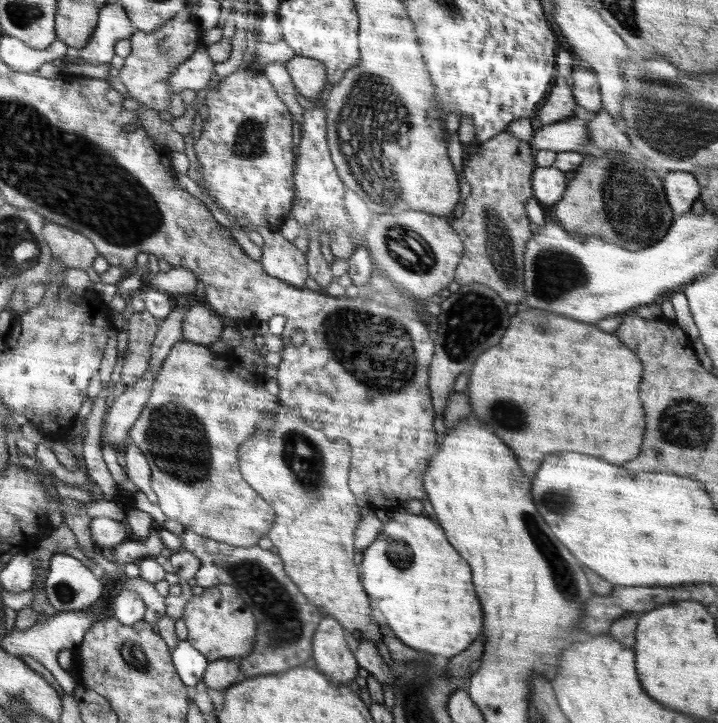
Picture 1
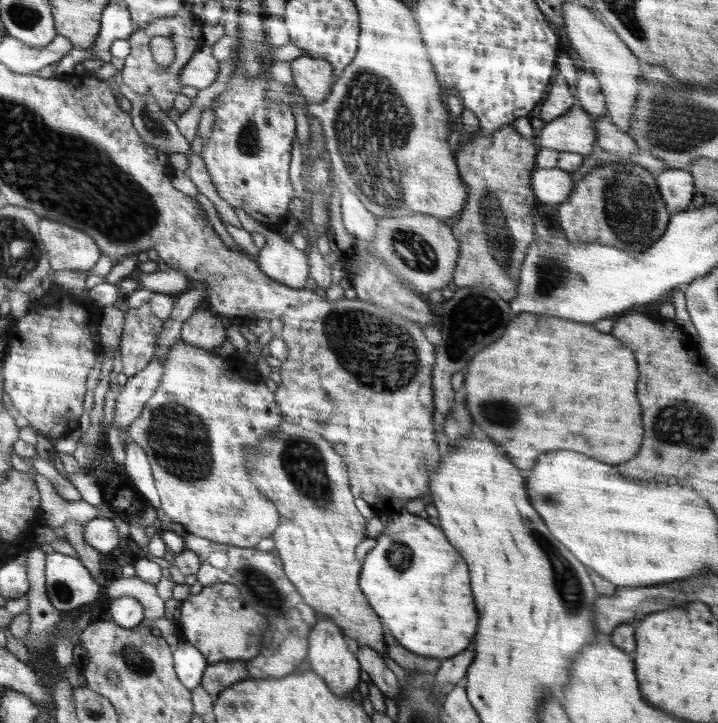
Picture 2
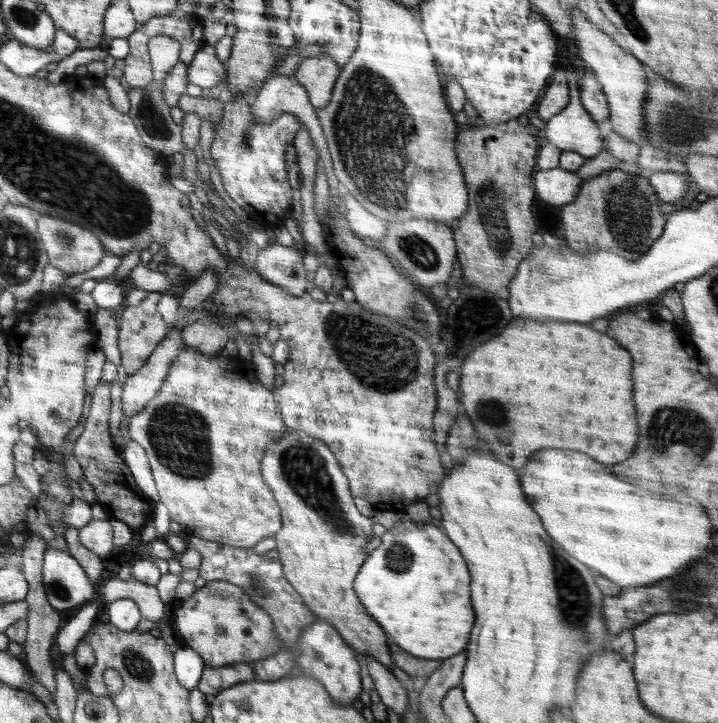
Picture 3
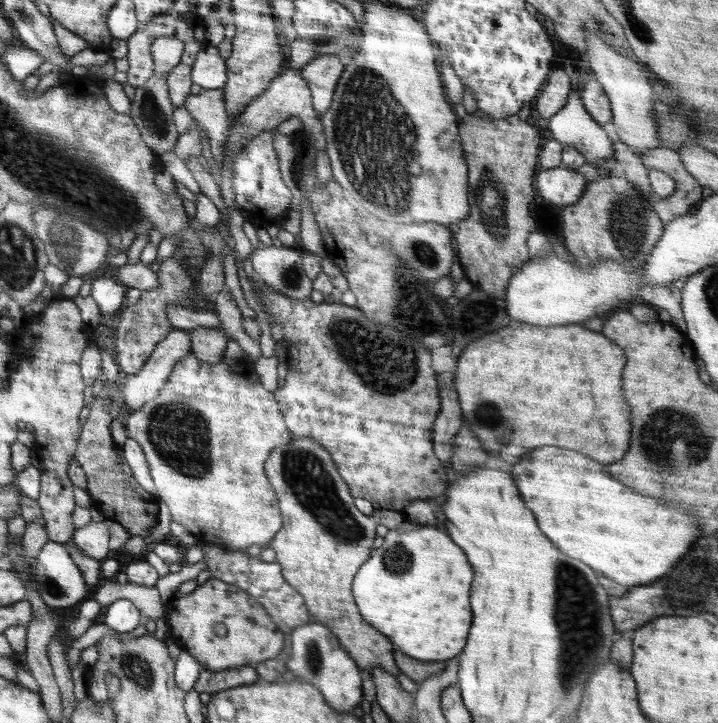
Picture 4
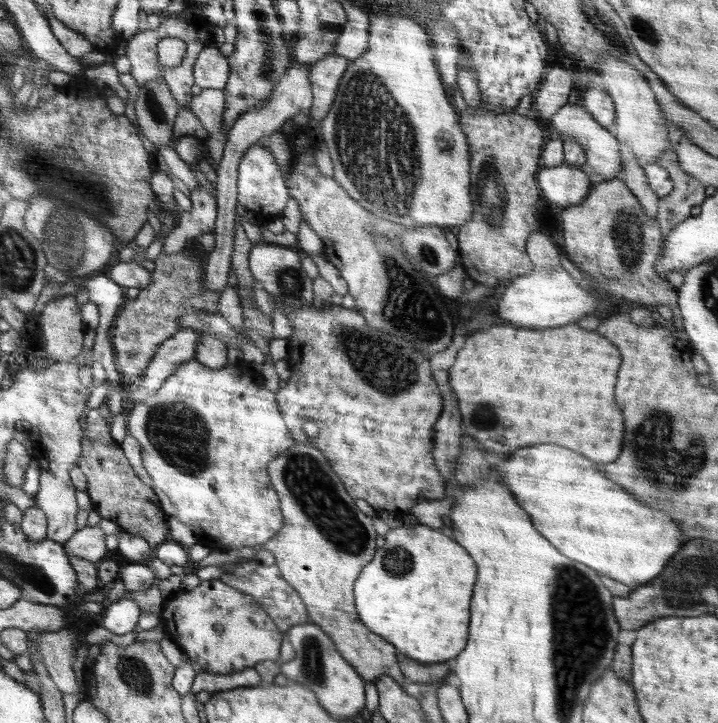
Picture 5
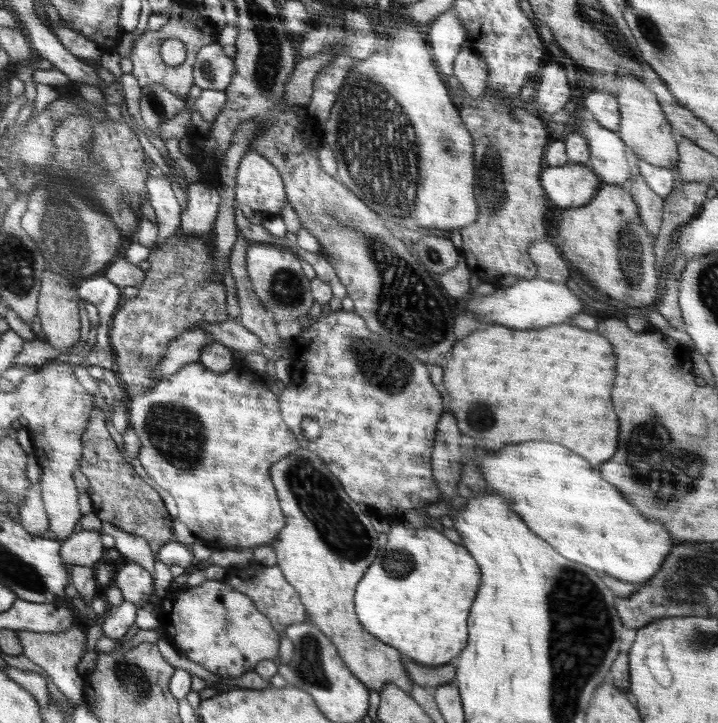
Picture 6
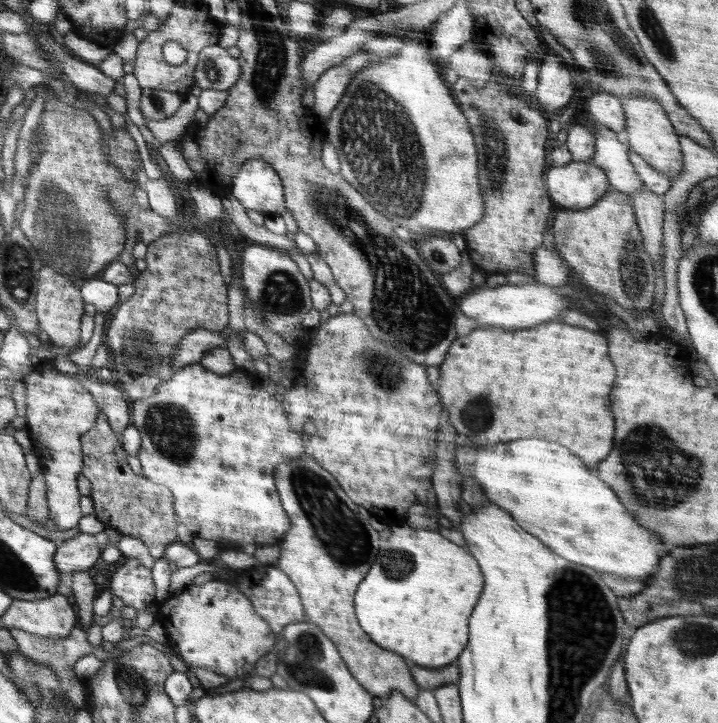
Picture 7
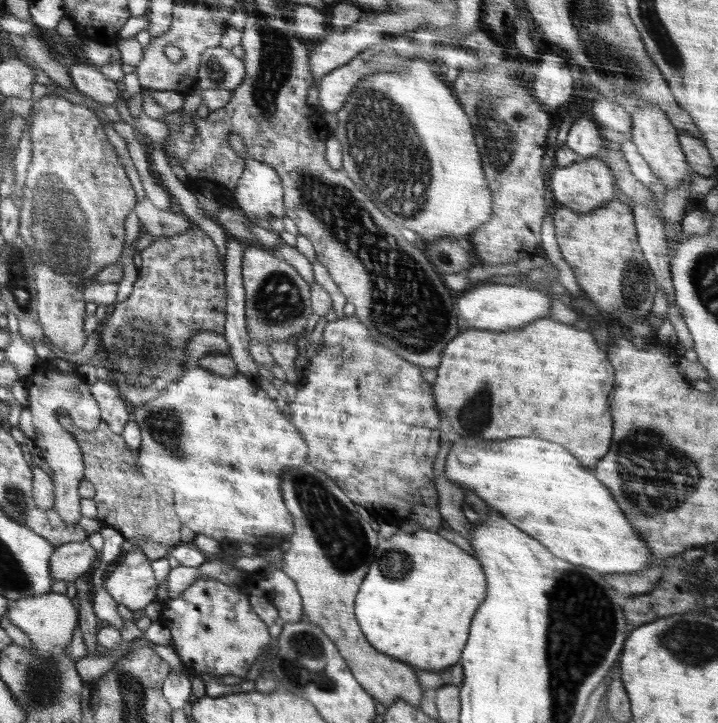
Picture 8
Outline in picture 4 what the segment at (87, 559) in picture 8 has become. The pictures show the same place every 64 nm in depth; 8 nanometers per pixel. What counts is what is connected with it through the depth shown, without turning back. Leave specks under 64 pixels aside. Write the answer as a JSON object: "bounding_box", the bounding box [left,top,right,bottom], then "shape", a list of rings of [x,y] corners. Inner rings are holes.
{"bounding_box":[73,522,110,561],"shape":[[[90,522],[74,533],[73,543],[84,554],[103,561],[110,552],[108,547],[109,537],[109,526],[105,522]]]}

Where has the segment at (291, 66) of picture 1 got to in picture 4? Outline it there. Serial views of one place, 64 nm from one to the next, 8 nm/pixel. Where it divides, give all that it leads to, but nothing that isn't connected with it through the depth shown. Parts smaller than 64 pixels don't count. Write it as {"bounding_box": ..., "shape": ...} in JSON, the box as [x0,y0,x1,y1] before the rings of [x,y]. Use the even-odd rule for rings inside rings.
{"bounding_box":[300,55,345,116],"shape":[[[336,55],[317,56],[300,70],[311,92],[313,107],[320,116],[332,104],[334,91],[345,64]]]}

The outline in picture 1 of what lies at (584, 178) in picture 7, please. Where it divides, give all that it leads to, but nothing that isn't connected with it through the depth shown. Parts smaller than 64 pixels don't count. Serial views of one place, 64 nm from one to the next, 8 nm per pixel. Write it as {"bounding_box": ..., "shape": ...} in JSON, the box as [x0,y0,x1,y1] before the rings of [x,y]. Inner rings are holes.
{"bounding_box":[531,166,567,205],"shape":[[[553,166],[535,167],[531,181],[533,198],[537,199],[540,204],[555,205],[566,191],[567,184],[564,173]]]}

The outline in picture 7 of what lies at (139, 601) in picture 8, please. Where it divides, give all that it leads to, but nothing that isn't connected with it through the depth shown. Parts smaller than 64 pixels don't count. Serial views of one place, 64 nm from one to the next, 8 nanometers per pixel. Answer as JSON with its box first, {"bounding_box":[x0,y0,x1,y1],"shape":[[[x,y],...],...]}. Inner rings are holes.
{"bounding_box":[107,557,157,610],"shape":[[[127,557],[126,562],[112,573],[107,584],[108,589],[126,606],[140,610],[157,603],[151,568],[134,557]]]}

